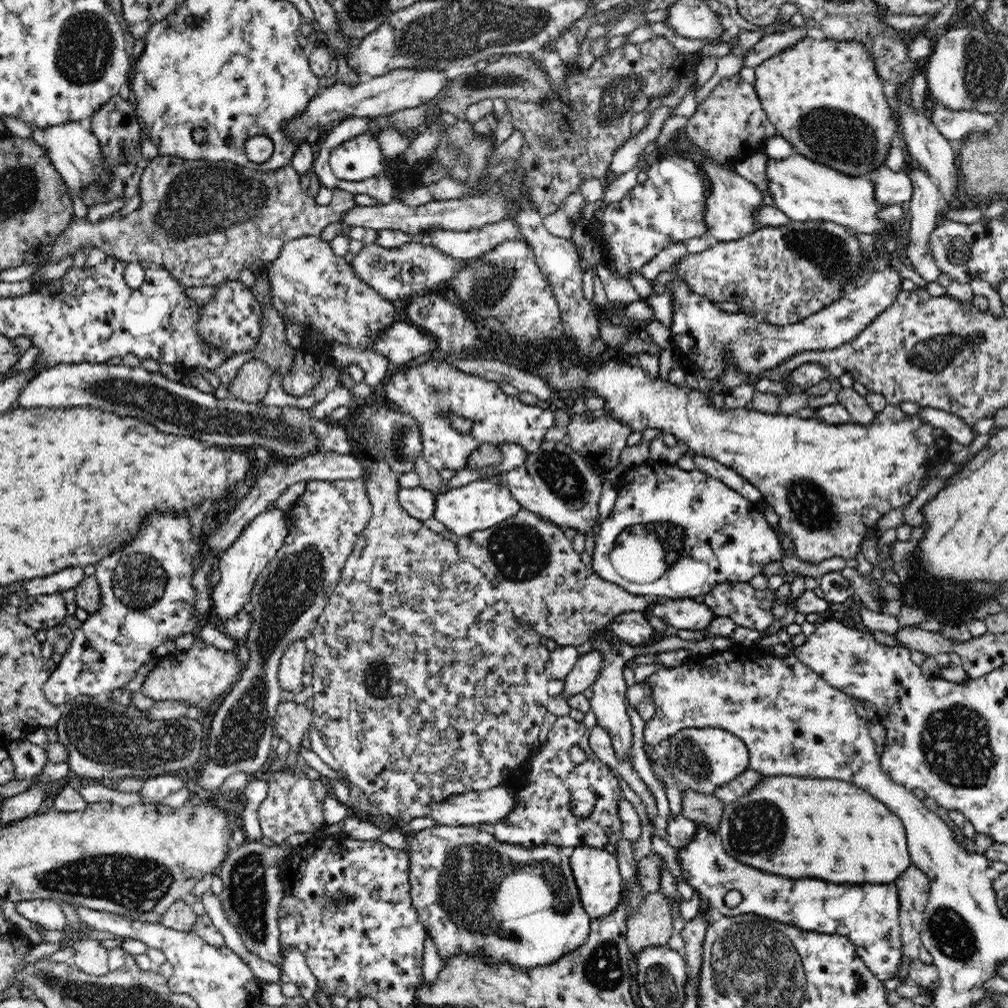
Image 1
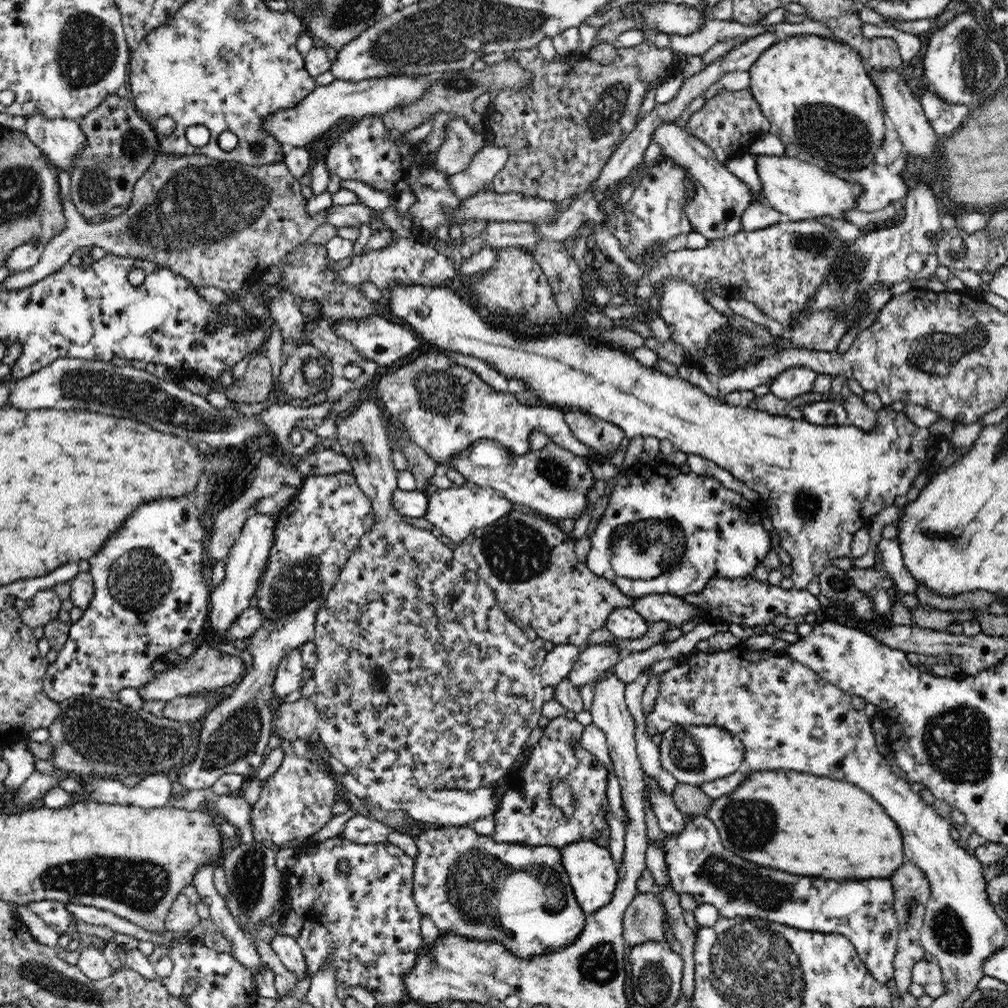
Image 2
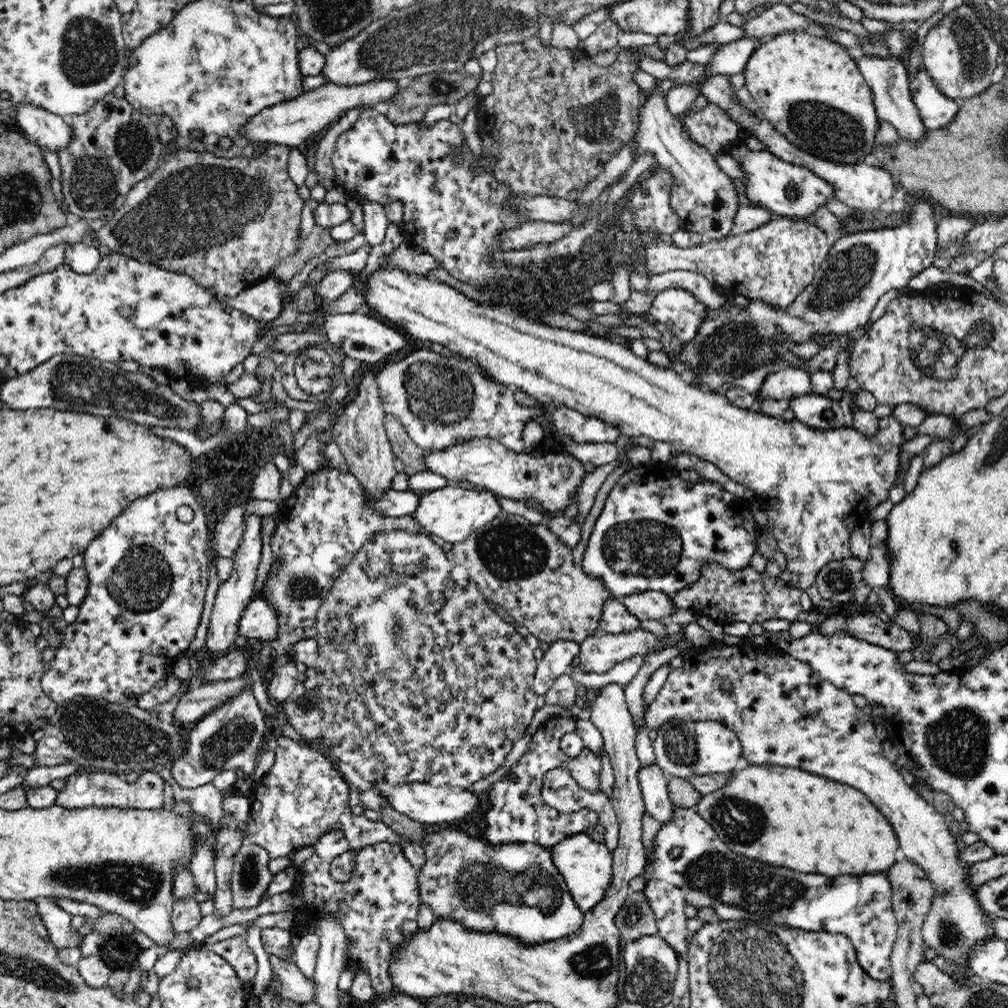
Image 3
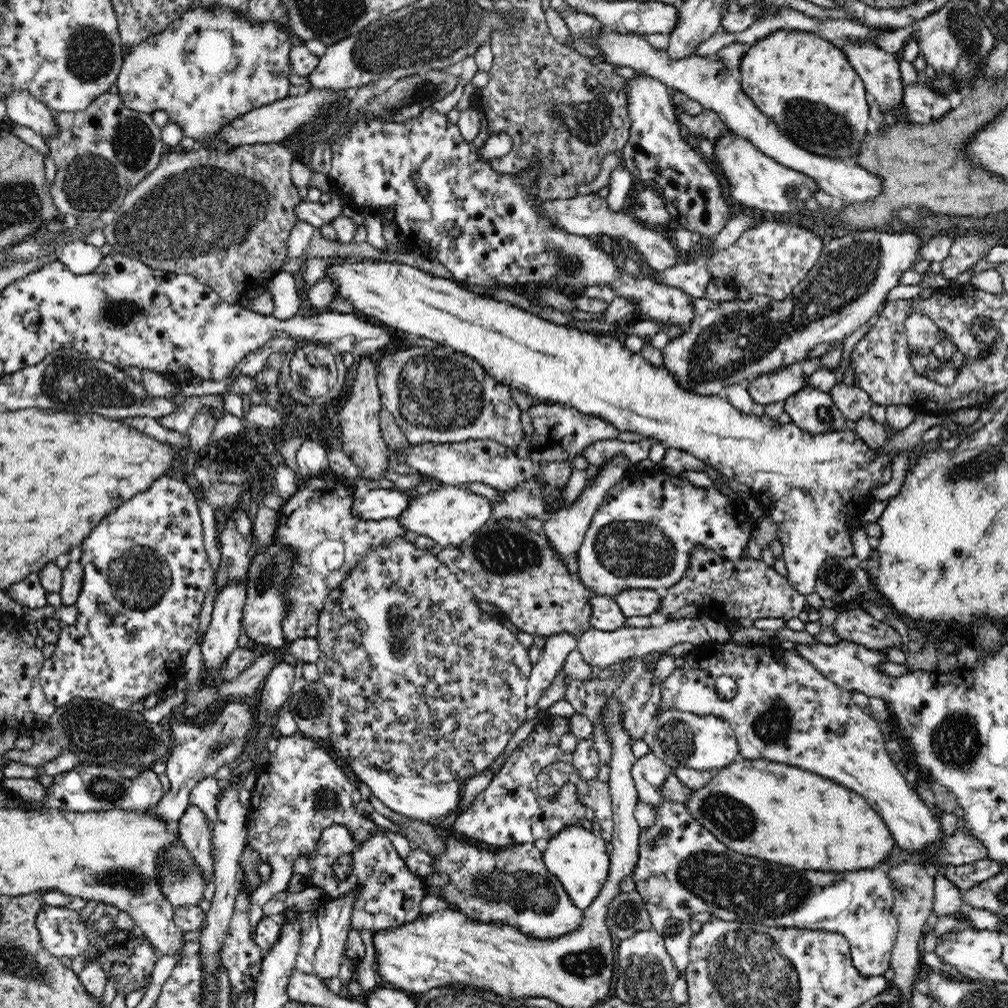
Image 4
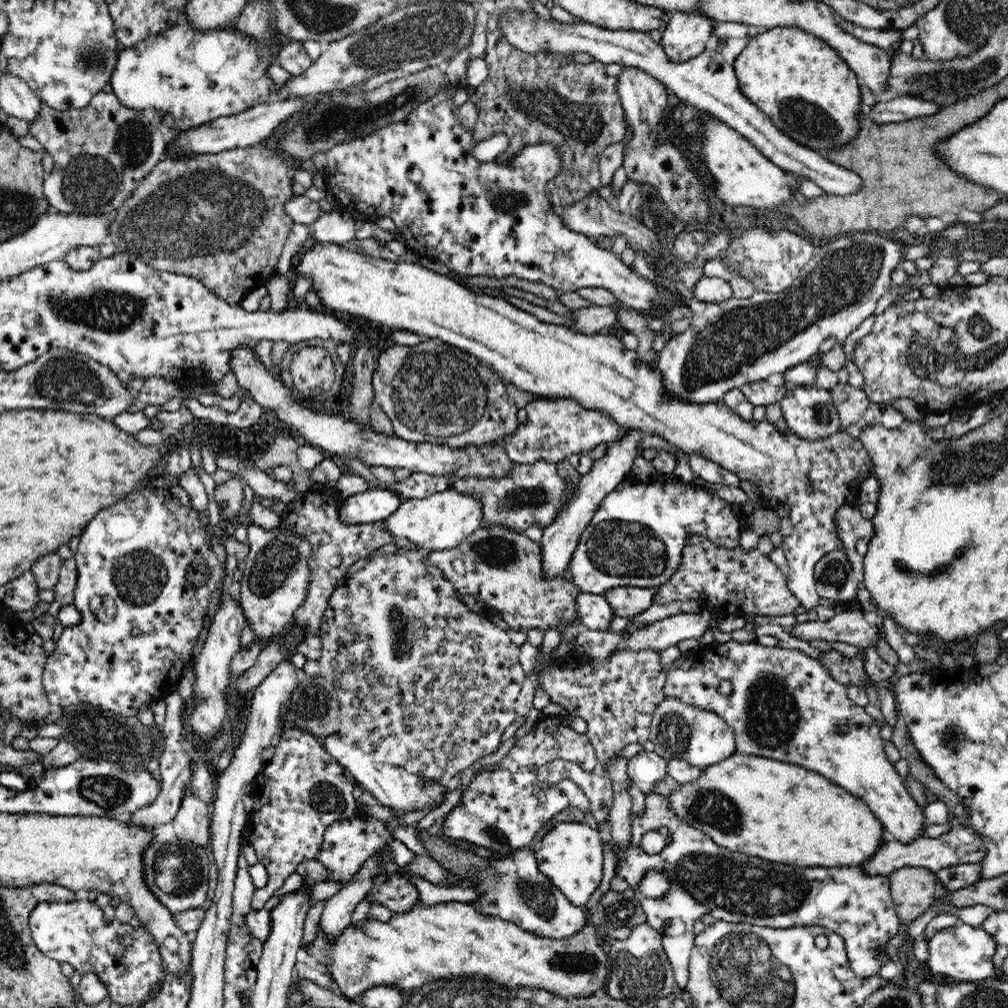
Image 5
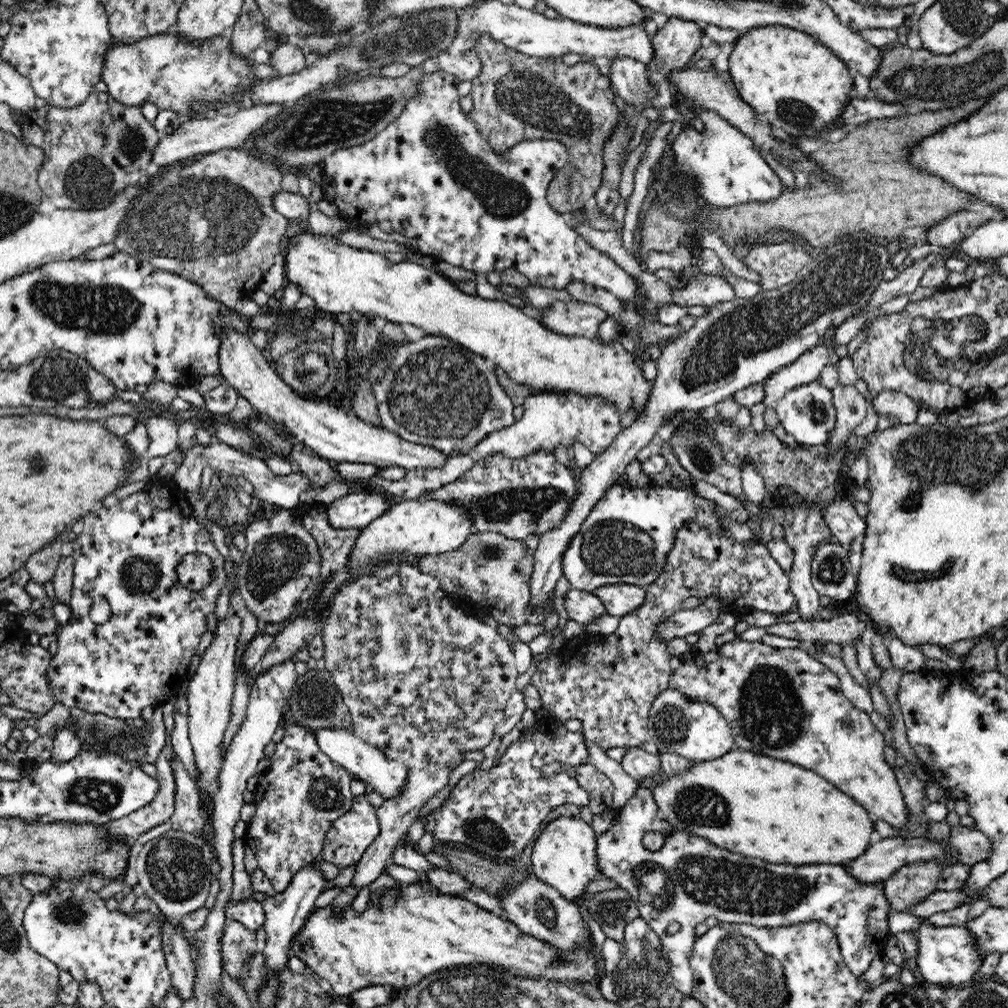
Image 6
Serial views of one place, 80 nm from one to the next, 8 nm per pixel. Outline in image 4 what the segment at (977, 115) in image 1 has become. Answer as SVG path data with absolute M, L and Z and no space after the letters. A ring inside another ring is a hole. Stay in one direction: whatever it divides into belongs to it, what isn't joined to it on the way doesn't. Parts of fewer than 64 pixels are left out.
M921 52L912 63L918 69L918 82L904 87L903 118L908 123L928 124L951 109L950 101L929 87L928 64Z

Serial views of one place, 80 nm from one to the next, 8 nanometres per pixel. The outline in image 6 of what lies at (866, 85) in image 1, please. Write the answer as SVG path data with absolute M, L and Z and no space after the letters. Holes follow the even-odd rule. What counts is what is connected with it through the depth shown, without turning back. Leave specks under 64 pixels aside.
M782 25L756 27L741 33L729 54L729 73L739 96L785 136L815 139L820 143L844 134L839 118L849 101L853 75L847 66L818 39Z

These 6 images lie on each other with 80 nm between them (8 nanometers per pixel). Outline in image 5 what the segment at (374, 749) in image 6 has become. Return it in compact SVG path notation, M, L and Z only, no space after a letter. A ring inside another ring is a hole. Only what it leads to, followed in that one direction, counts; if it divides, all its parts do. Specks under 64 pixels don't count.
M332 733L324 738L324 749L353 776L362 790L369 790L380 805L401 812L414 812L423 809L434 810L443 802L445 785L422 775L409 773L406 769L388 763L381 763L372 754L363 752L356 744L347 744L338 734Z

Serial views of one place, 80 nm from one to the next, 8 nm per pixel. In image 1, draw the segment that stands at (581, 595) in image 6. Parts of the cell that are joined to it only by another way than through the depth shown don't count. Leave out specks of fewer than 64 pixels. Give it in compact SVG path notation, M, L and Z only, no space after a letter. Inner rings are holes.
M636 611L615 616L608 624L608 629L618 639L634 646L647 645L654 636L654 629L652 629L647 616Z

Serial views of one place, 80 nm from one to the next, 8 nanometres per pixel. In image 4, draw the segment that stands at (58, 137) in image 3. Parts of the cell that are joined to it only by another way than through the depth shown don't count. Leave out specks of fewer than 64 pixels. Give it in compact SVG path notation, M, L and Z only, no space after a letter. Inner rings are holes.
M14 89L5 99L10 120L28 126L40 136L57 135L53 112L27 90Z

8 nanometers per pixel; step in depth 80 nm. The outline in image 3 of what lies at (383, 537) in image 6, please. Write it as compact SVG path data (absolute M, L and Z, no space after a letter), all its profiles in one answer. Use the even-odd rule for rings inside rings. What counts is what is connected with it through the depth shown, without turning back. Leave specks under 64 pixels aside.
M448 484L433 491L420 493L419 505L411 517L419 524L422 532L434 534L439 542L447 547L464 542L477 528L492 522L501 510L490 490L469 490L456 484Z

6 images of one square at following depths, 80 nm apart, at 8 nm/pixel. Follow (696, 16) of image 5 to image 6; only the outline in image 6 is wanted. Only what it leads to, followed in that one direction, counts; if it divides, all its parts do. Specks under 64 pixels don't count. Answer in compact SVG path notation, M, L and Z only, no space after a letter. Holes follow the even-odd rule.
M675 16L651 36L653 57L647 64L647 77L652 86L658 87L666 76L683 68L701 46L703 24L682 20Z

